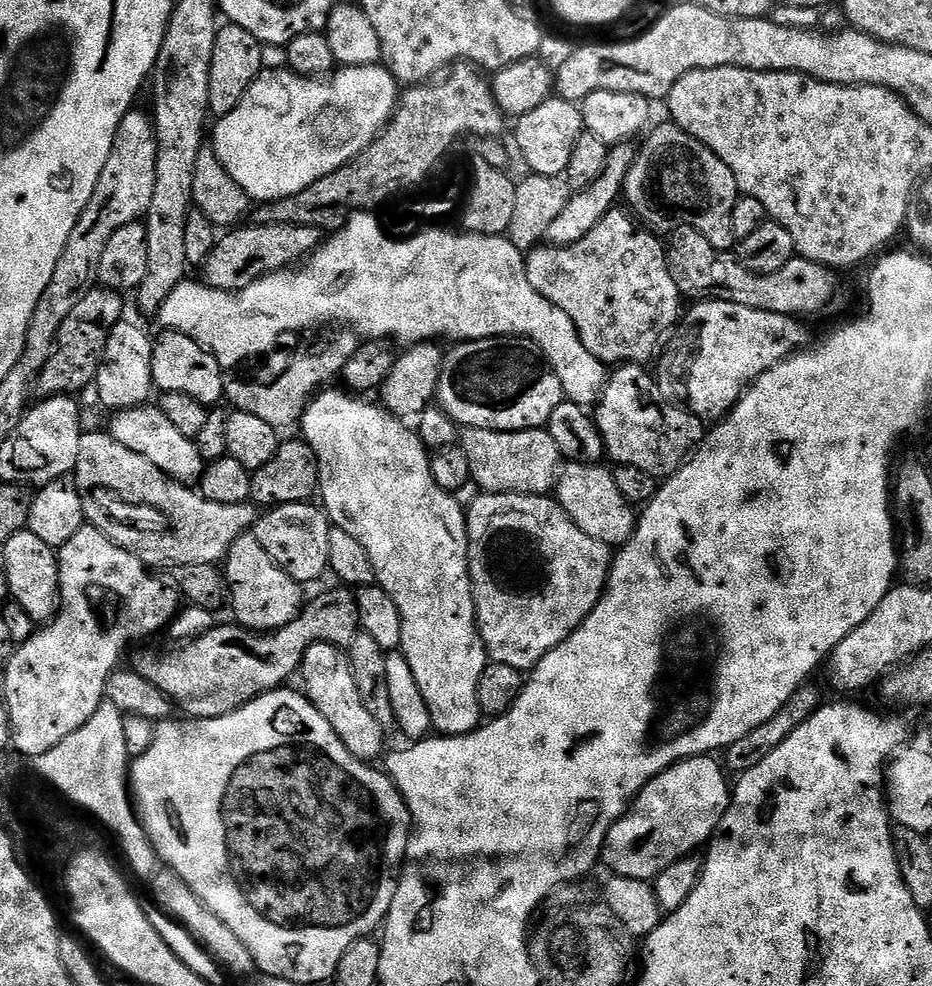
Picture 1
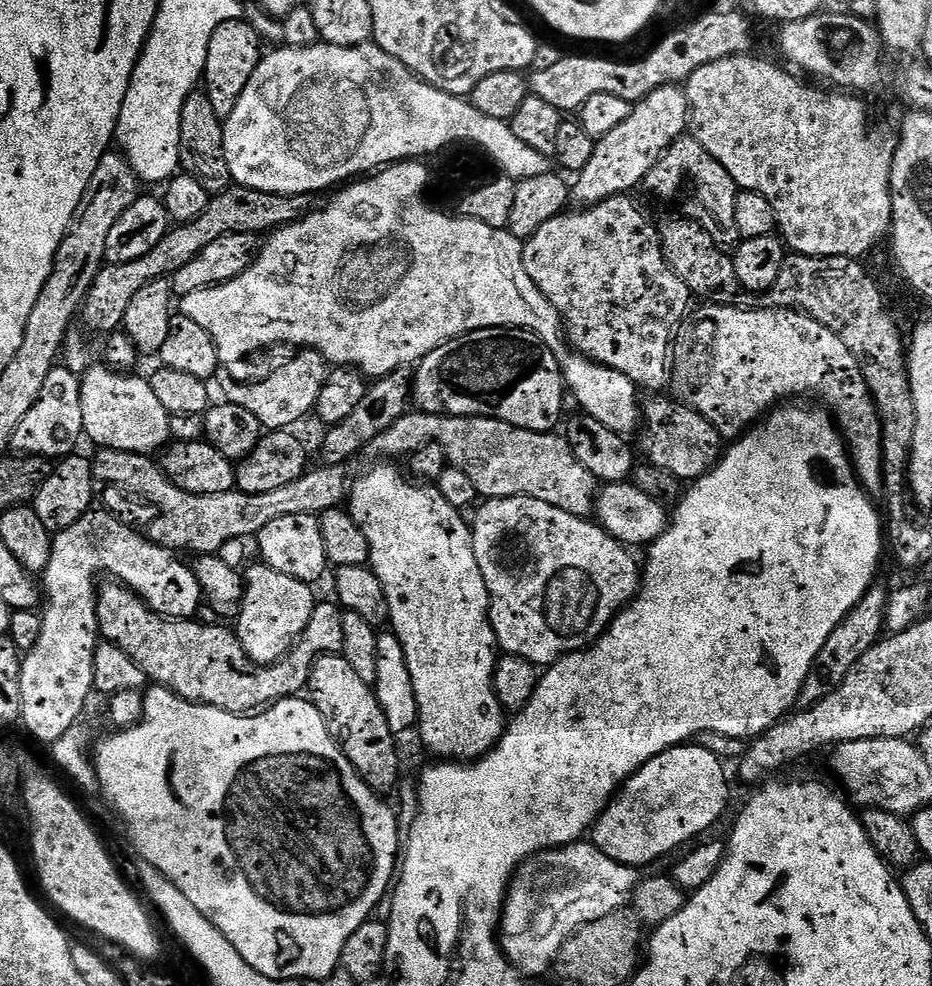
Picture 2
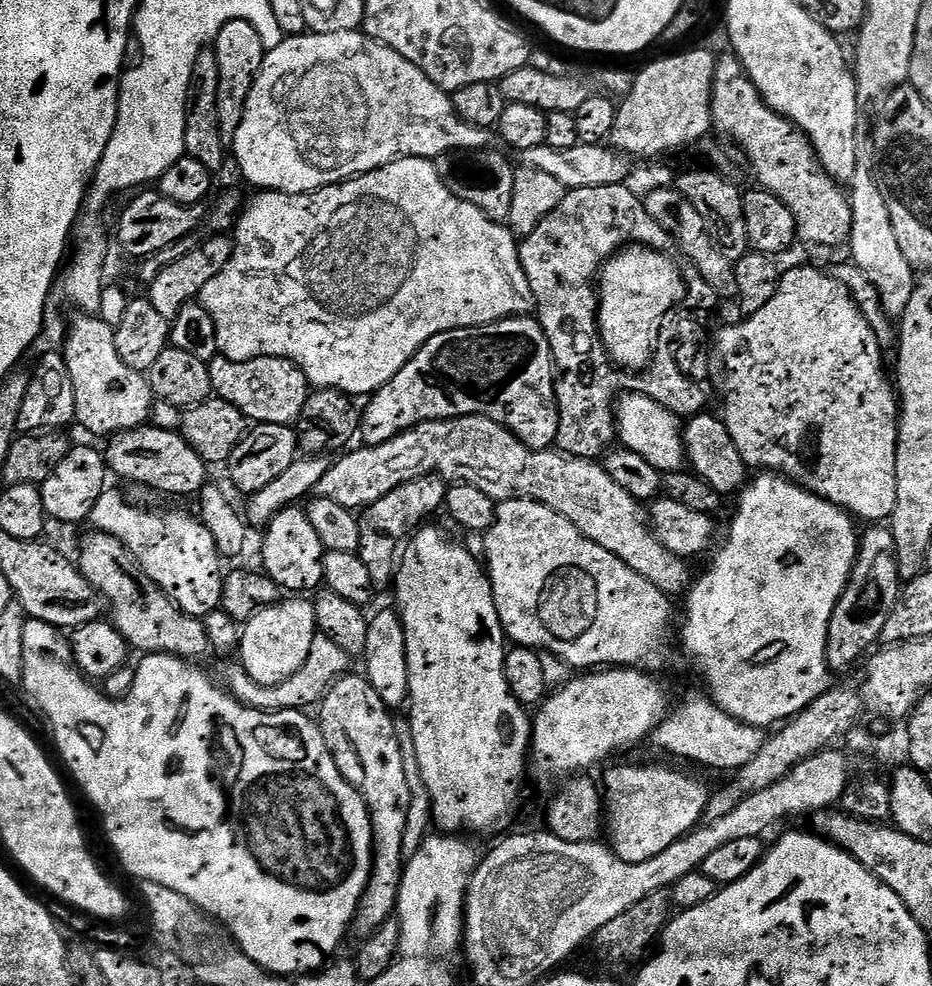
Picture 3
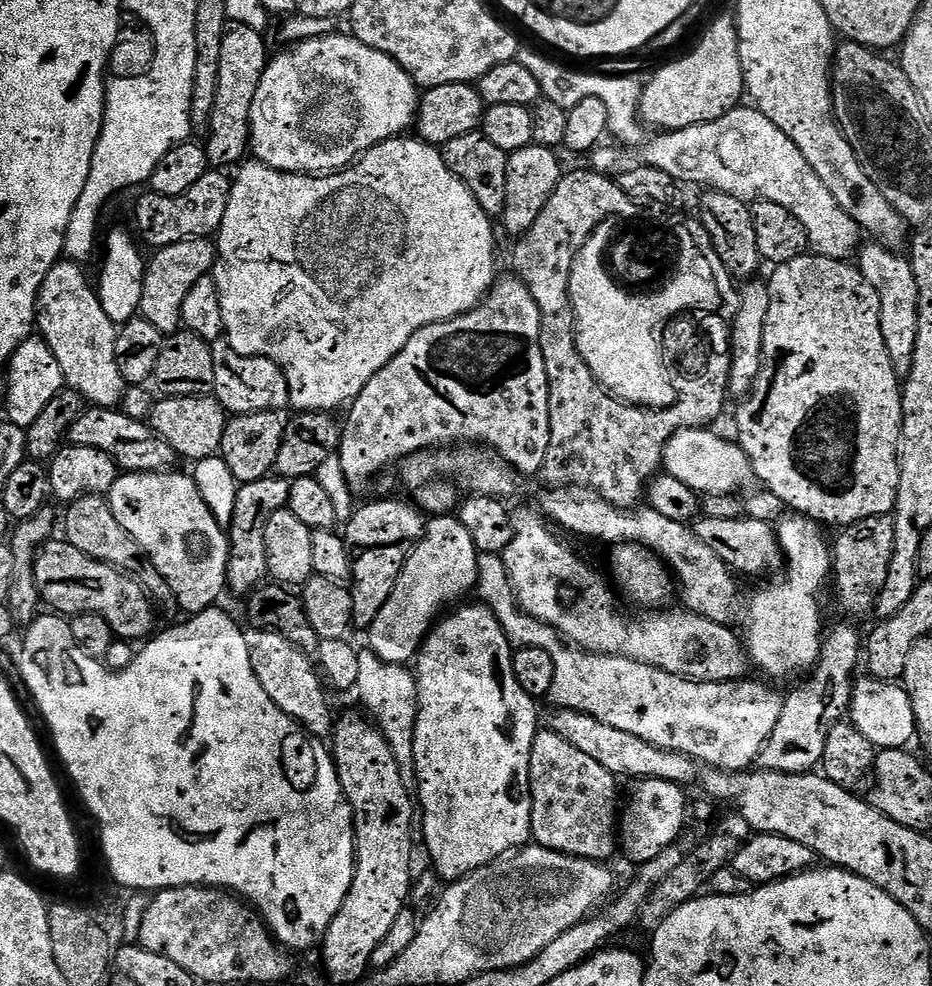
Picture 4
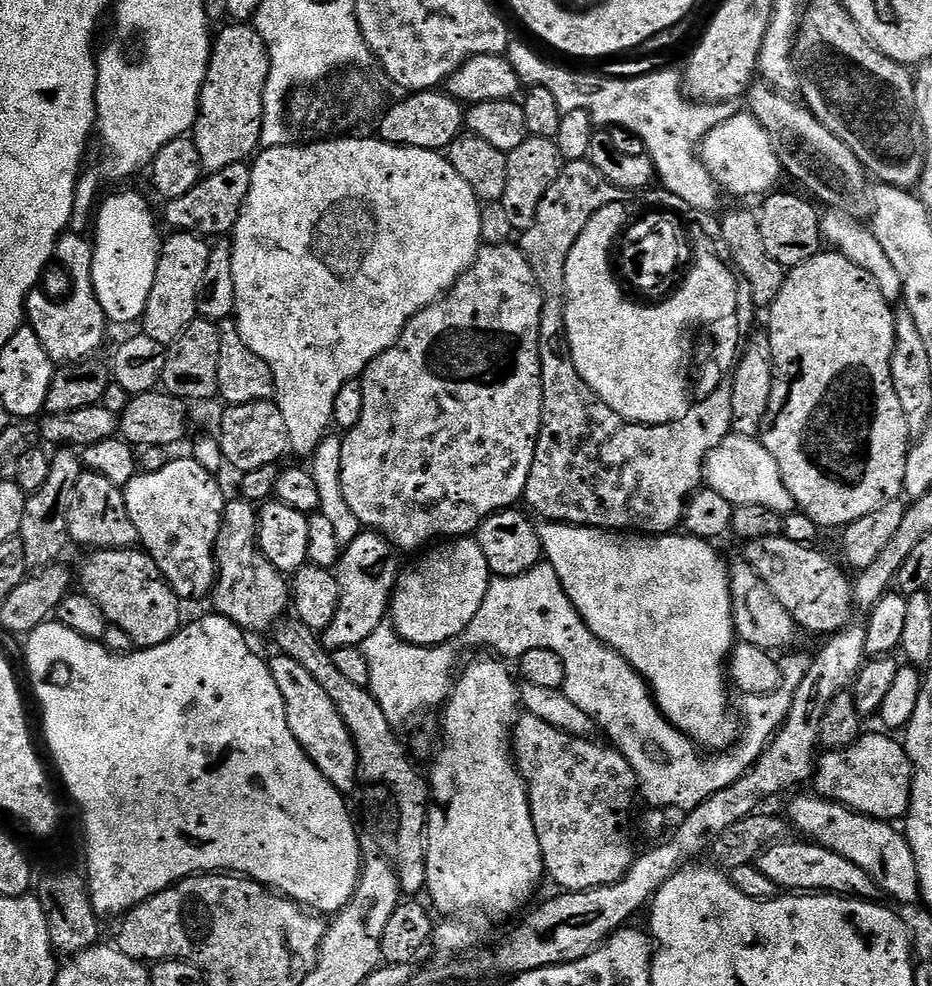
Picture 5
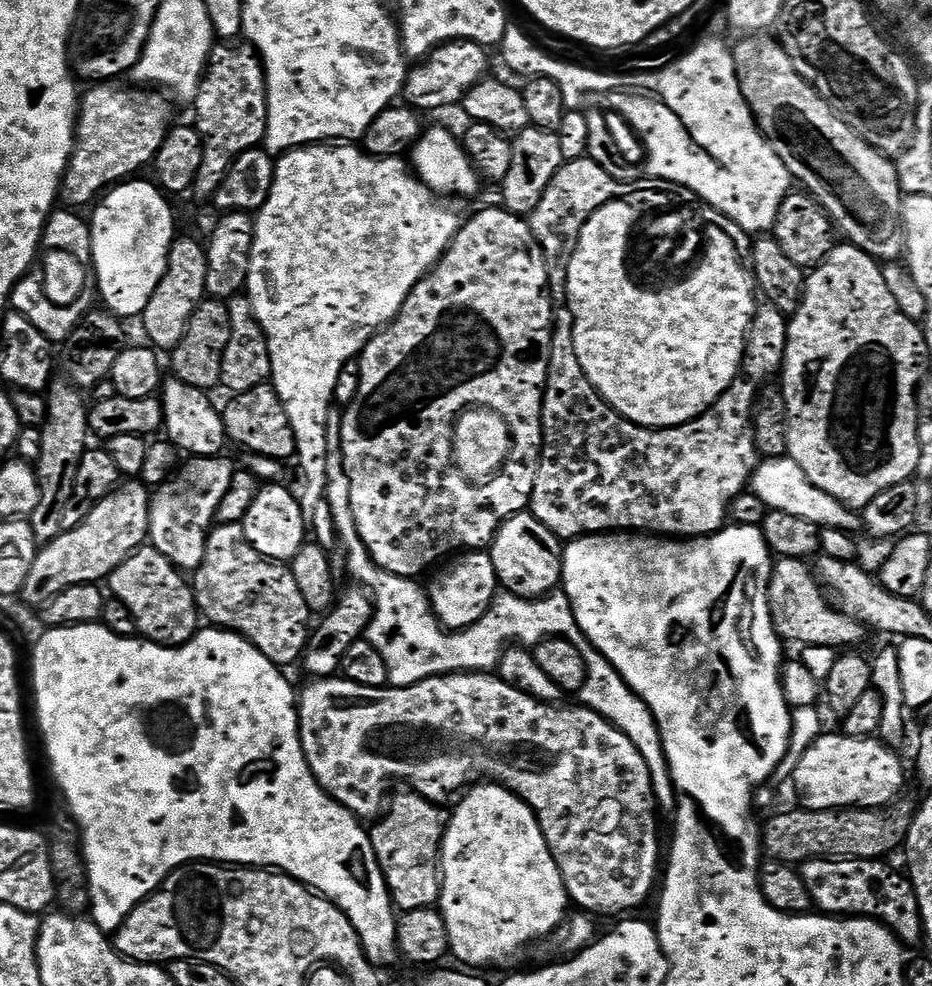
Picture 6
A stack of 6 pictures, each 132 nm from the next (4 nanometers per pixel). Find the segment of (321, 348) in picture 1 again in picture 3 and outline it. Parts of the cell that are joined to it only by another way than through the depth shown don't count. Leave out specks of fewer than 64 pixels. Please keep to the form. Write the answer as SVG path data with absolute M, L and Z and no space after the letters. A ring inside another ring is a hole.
M217 354L209 363L208 369L210 370L213 393L219 399L230 402L230 406L238 406L238 410L242 410L242 414L247 416L249 421L257 424L287 424L292 426L302 414L302 406L306 406L306 398L310 391L308 379L304 371L294 361L287 358L259 356L253 360L231 360Z

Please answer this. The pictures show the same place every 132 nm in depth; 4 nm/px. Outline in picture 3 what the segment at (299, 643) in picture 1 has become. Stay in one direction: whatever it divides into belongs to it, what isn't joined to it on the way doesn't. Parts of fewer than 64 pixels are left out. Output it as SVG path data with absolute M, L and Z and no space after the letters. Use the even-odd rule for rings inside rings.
M89 531L89 536L80 544L80 560L78 567L95 587L101 597L112 607L110 619L112 625L126 638L129 649L140 651L140 654L167 652L169 656L179 656L189 662L195 661L195 656L204 656L208 652L210 639L204 628L204 621L199 616L191 616L168 597L160 587L140 569L140 564L130 554L128 547L118 538L108 532ZM318 634L314 638L314 643L310 645L310 658L298 666L298 674L290 674L286 682L278 682L278 686L262 686L246 674L246 670L238 662L232 662L221 670L219 679L223 687L231 692L240 703L247 708L257 708L263 712L281 712L282 710L308 710L308 707L319 705L324 699L324 695L329 692L332 685L349 671L348 664L350 658L334 638ZM224 679L224 680L223 680Z

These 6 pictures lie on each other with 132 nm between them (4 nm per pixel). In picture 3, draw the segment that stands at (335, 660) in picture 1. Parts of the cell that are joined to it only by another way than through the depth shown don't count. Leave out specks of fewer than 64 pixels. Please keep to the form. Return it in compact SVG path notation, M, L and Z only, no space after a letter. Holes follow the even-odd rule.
M345 674L332 685L318 705L320 733L346 782L362 794L372 819L372 874L353 920L357 937L369 936L395 913L406 860L404 839L408 836L408 815L412 812L412 783L402 767L402 746L398 746L396 720L378 698L378 690L363 675Z

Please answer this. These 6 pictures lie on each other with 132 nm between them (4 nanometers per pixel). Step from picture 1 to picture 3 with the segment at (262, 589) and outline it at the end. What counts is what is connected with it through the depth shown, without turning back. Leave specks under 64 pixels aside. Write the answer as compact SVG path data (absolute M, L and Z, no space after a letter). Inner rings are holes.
M281 598L274 604L257 607L243 628L238 663L246 670L246 674L250 674L250 678L254 678L254 682L262 686L278 686L278 682L286 682L290 674L298 674L298 666L302 666L302 662L310 658L310 645L318 635L314 603L308 598Z

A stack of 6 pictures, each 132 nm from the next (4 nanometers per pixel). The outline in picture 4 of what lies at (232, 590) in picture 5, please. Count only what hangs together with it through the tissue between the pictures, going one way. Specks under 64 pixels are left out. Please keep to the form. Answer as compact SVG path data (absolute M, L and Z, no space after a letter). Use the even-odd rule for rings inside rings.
M269 474L261 478L258 482L239 485L237 490L237 501L235 503L232 524L226 529L228 534L228 582L227 587L232 588L241 598L247 597L256 591L261 584L265 583L268 576L268 563L266 562L266 522L272 512L287 505L290 498L290 483L281 480L275 474Z

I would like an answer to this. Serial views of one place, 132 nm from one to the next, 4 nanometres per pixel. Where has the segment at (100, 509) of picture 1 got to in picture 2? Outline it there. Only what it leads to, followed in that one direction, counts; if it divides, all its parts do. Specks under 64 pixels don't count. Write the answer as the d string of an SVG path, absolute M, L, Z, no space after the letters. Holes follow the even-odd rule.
M105 448L97 451L92 460L92 482L95 491L104 499L103 507L113 516L119 516L121 520L131 521L132 508L141 508L144 512L156 512L152 521L148 524L146 535L155 544L161 544L164 548L170 548L177 553L192 551L192 554L216 554L219 548L228 540L241 540L255 537L274 518L286 518L286 514L310 514L319 517L320 513L339 508L345 503L350 491L350 476L344 473L340 466L320 466L320 469L309 470L304 475L294 478L287 486L281 486L279 490L270 490L267 494L246 494L239 490L233 490L226 494L210 494L209 496L195 496L170 482L164 474L163 467L156 464L155 459L138 452L119 452Z

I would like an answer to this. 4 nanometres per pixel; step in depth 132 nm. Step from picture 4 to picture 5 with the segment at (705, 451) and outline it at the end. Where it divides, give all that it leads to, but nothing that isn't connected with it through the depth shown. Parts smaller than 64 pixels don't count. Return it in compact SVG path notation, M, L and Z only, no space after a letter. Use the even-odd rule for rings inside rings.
M727 436L706 461L707 487L718 490L734 506L753 504L766 506L781 514L788 514L796 508L796 500L784 485L780 466L776 459L760 443L759 439L750 436Z

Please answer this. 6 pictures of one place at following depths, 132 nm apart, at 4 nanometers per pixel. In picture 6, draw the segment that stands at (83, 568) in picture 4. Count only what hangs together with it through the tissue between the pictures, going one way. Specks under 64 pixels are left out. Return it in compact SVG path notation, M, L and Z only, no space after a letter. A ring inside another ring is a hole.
M141 546L118 565L106 581L106 588L134 614L137 633L154 644L179 646L191 640L202 624L192 585L157 548Z

